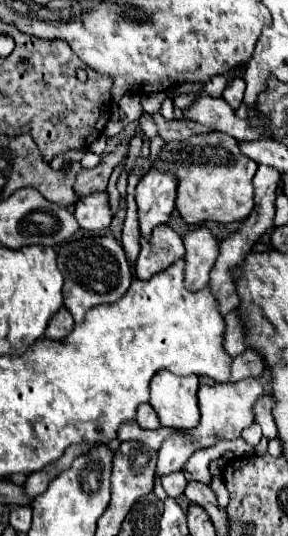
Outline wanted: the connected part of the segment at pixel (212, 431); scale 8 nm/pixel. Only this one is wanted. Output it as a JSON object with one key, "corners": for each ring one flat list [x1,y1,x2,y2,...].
{"corners":[[244,379,238,383,226,383,226,385,206,385,200,383,198,387,198,407,200,407,200,425,194,429,174,431,174,437,168,437,162,447,158,449,158,473,168,475,174,471,180,471,182,465,188,461,188,457,194,455,198,449,206,449,216,445,220,439,238,439,240,433,254,423,252,405,258,397,264,395,264,387,258,379]]}

